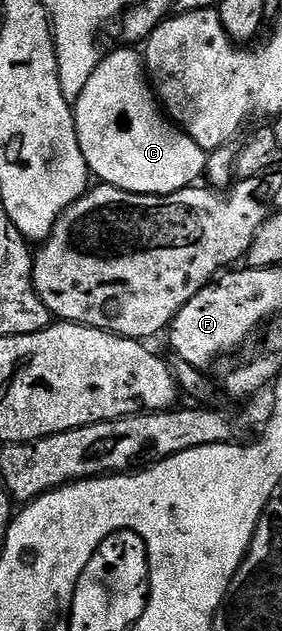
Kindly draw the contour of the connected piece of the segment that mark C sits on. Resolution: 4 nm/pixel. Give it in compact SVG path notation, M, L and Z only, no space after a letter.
M120 48L113 54L105 53L94 68L86 88L74 103L76 131L86 164L101 183L117 186L131 194L173 194L188 186L195 186L205 177L208 154L185 130L162 113L162 107L149 83L143 57L135 49Z

